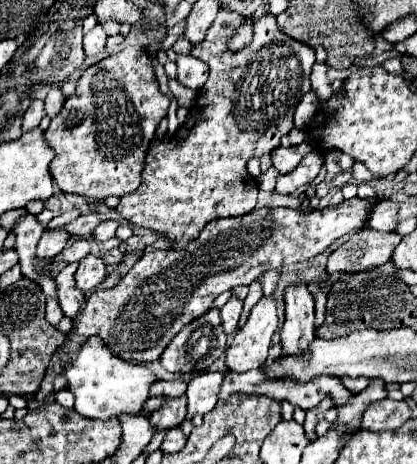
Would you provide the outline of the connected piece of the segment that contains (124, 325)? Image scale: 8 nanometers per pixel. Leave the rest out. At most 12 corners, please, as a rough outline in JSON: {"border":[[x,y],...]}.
{"border":[[378,200],[258,208],[146,252],[58,348],[158,360],[218,294],[364,228]]}

